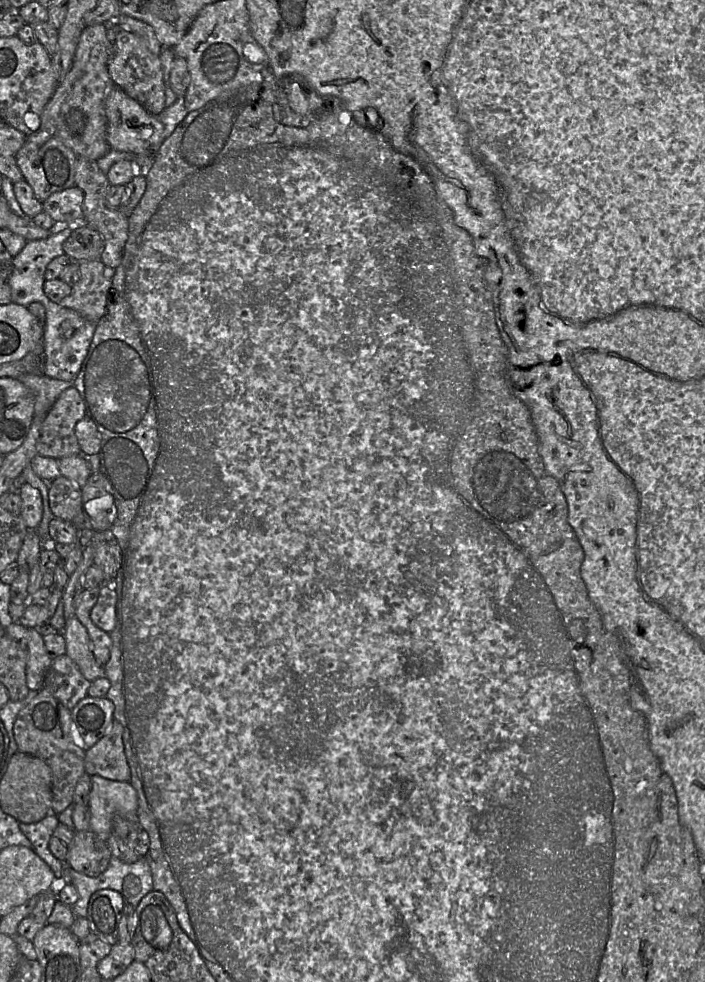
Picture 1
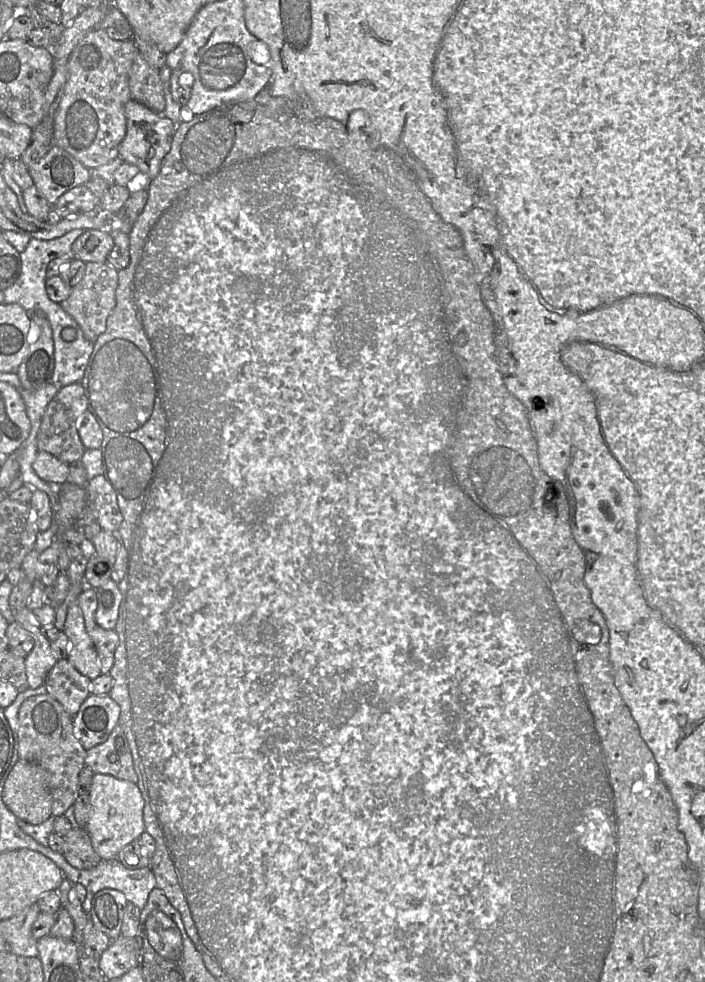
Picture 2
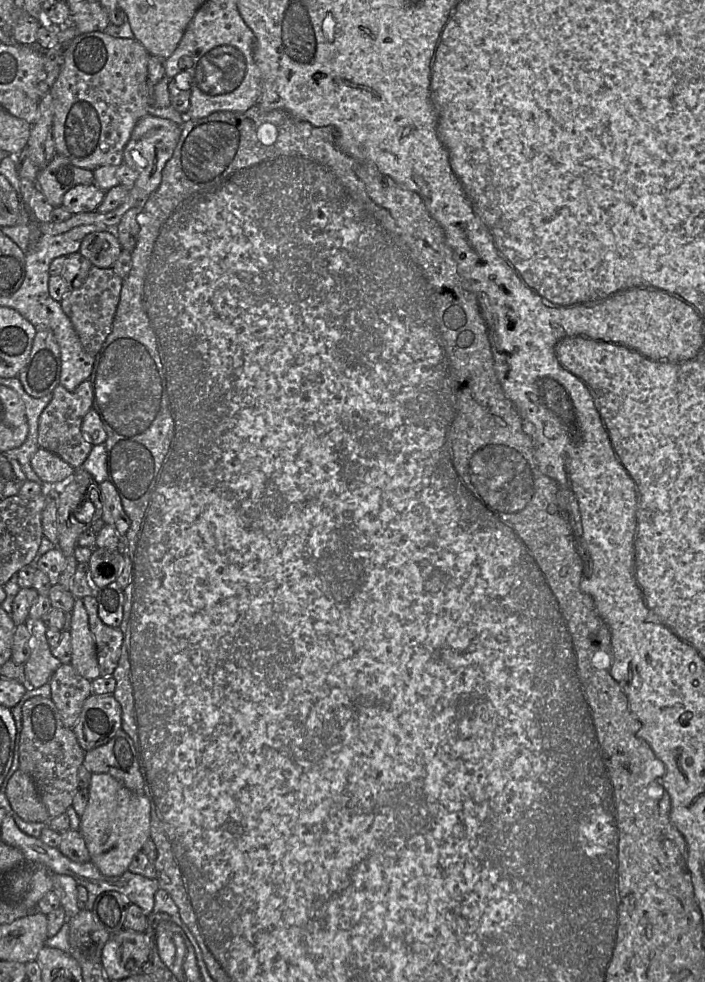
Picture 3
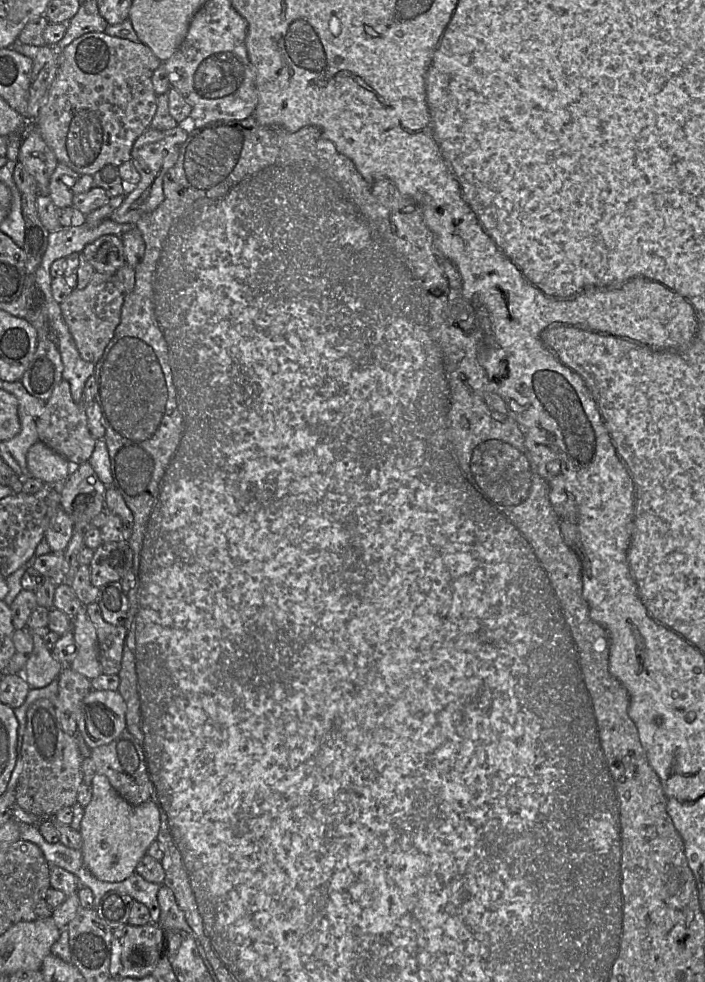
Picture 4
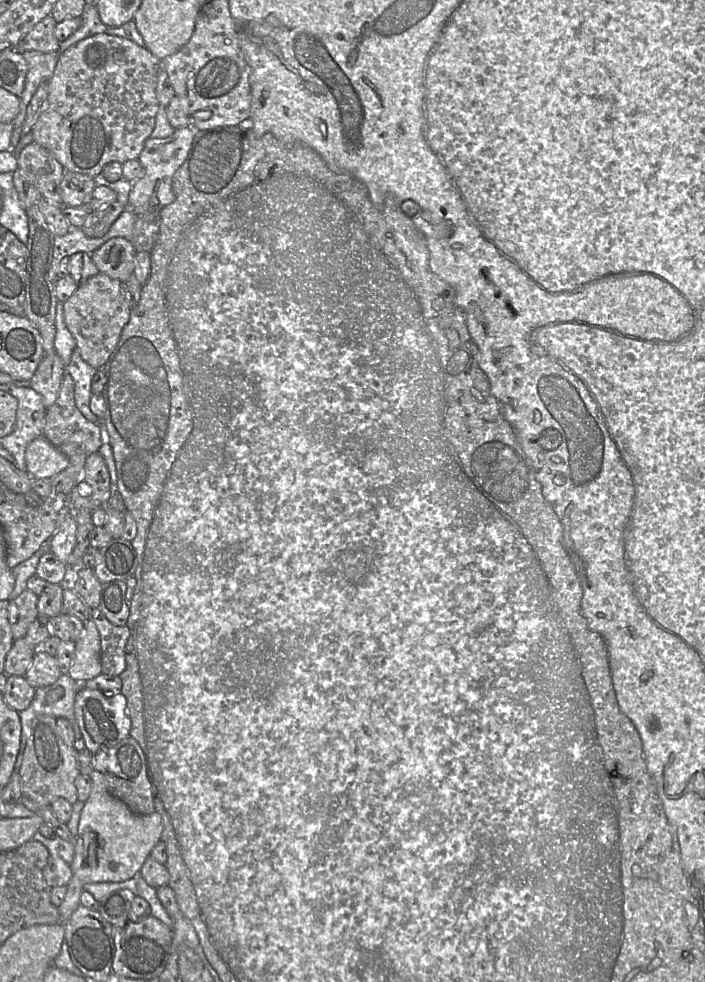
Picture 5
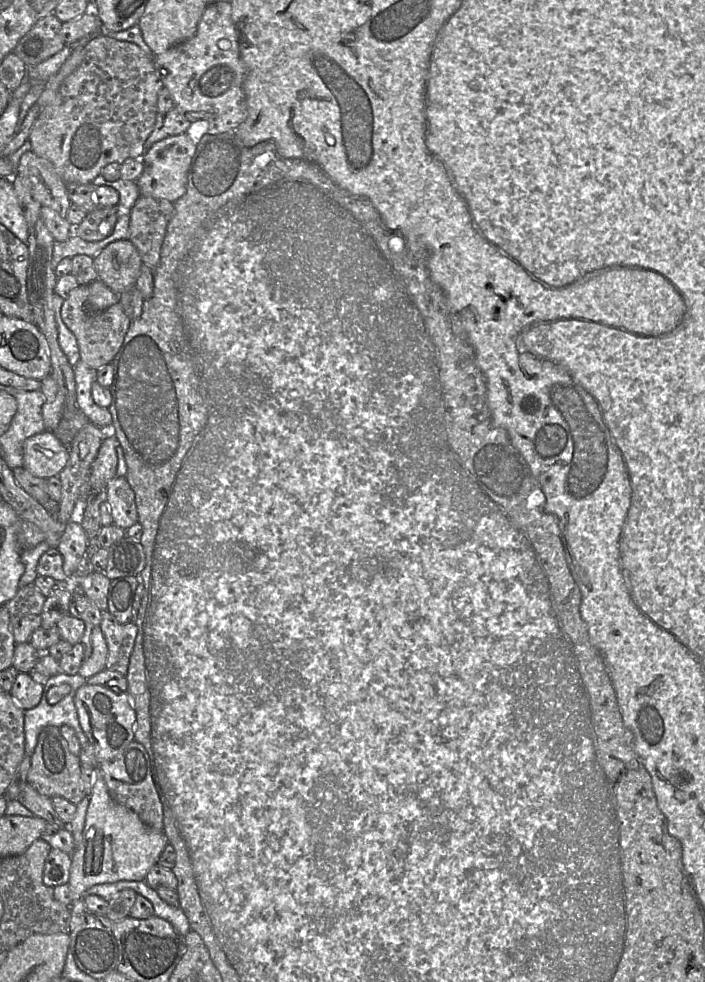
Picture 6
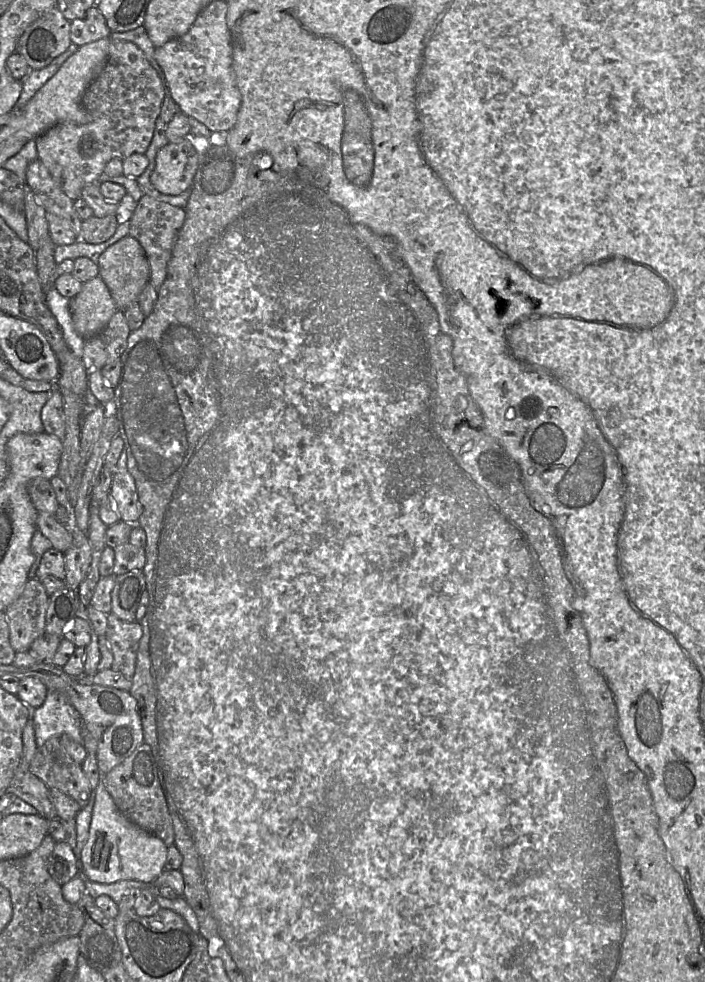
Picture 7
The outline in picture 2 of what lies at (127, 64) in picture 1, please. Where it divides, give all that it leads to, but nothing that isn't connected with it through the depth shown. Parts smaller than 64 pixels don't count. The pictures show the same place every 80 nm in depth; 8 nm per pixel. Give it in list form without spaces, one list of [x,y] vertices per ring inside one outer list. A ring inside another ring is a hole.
[[[141,53],[133,60],[129,88],[132,100],[155,112],[162,112],[165,109],[166,101],[160,72],[148,63]]]

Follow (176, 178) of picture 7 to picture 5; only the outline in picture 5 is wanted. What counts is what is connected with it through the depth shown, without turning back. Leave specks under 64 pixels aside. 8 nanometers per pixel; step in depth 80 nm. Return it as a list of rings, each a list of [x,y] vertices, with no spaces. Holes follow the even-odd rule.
[[[184,127],[176,129],[167,138],[150,137],[145,141],[144,148],[137,158],[144,168],[144,175],[133,182],[126,209],[137,216],[141,216],[151,211],[159,211],[162,207],[174,201],[175,194],[172,188],[172,179],[175,172],[187,158],[193,138],[194,133],[190,128]]]

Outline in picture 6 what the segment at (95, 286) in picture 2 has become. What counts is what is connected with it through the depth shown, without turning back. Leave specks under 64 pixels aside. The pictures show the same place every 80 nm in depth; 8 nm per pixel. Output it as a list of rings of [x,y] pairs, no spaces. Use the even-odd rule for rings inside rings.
[[[79,285],[64,301],[61,317],[77,339],[80,361],[97,372],[100,368],[111,364],[120,351],[131,320],[125,314],[120,302],[115,303],[100,313],[90,313],[86,309],[88,295],[89,285]]]

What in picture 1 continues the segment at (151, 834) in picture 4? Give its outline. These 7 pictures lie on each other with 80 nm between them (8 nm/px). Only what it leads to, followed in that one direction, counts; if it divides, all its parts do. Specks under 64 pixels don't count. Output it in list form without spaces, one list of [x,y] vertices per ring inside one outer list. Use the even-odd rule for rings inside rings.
[[[91,776],[92,787],[89,794],[90,830],[101,840],[107,841],[116,815],[136,820],[138,797],[134,787],[128,782]]]

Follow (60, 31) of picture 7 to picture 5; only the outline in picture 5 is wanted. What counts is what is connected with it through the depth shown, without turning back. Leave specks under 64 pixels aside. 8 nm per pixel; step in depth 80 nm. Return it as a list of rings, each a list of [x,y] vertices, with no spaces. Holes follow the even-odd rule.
[[[51,15],[45,17],[19,41],[16,51],[19,53],[31,50],[42,53],[58,52],[61,42],[54,34],[56,25],[57,22]]]

